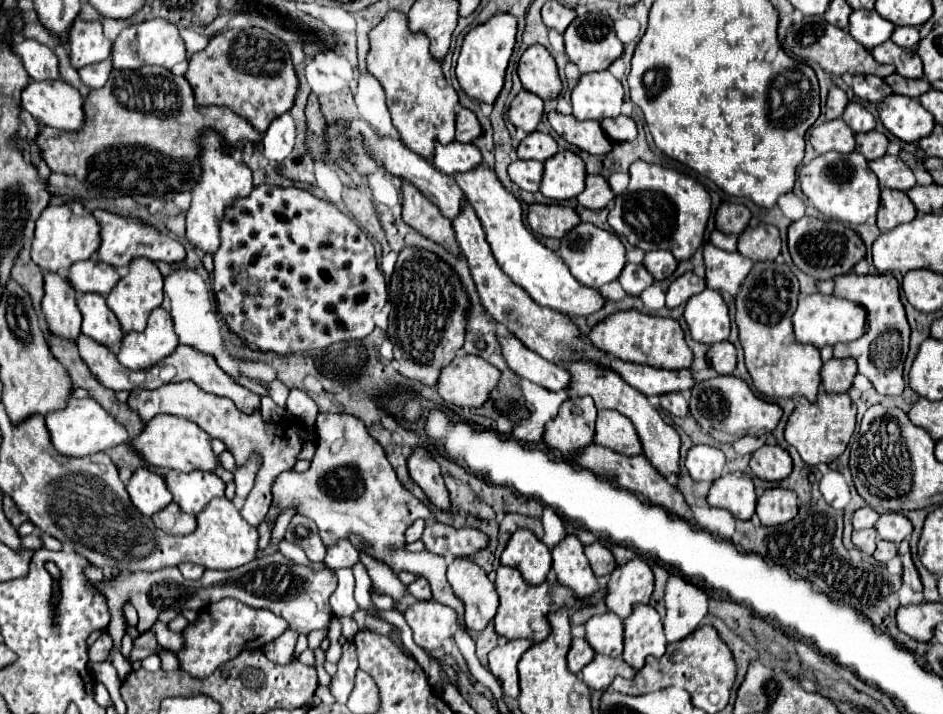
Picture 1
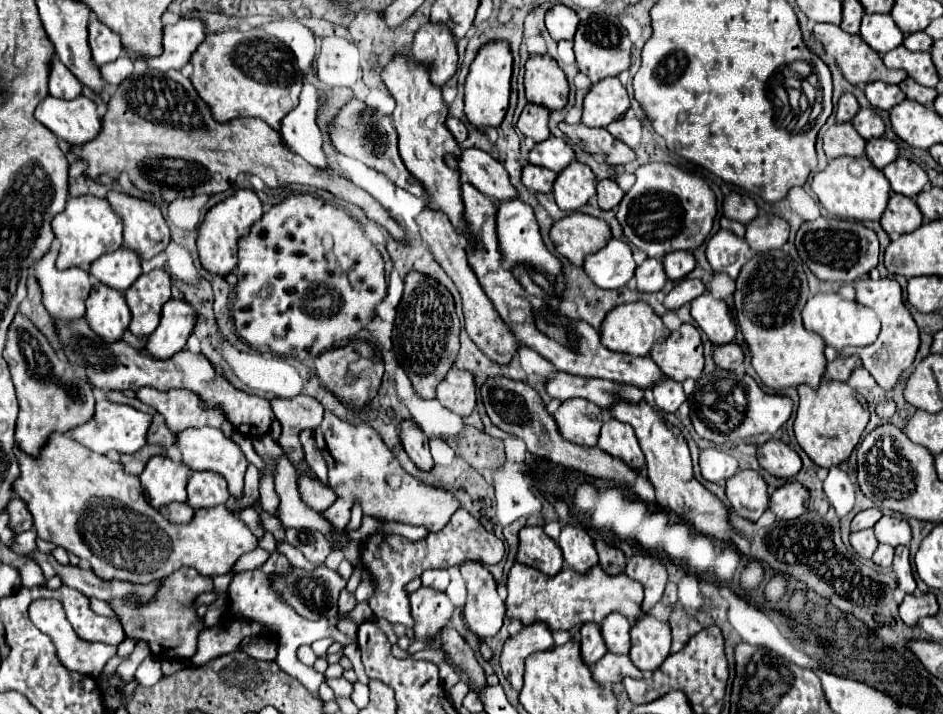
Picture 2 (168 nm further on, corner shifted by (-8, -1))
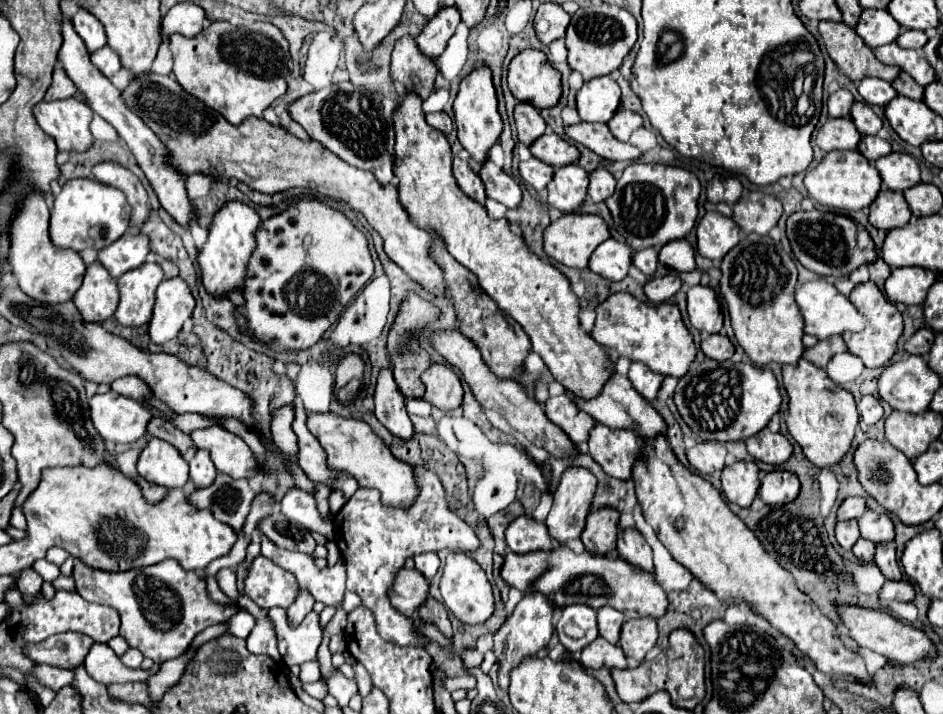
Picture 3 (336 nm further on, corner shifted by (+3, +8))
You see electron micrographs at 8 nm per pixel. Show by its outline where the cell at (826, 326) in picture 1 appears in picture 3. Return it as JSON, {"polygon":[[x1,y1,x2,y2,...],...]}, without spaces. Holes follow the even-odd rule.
{"polygon":[[812,280,796,288,796,302,804,318,804,332,816,336,818,340,824,340,828,336,842,334,848,330,860,332,866,324,864,316,850,304,850,300,844,294,840,294,832,282,826,282,826,280]]}

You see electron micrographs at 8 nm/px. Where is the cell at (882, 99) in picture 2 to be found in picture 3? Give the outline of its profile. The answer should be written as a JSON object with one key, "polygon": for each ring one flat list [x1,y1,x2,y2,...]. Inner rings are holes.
{"polygon":[[866,78,858,84,858,92,868,104,886,106,892,98,898,96,898,92,892,88,890,82,884,82,880,78]]}

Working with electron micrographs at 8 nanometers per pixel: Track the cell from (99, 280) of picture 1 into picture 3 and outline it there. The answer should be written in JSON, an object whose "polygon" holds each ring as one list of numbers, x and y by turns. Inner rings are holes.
{"polygon":[[126,232,114,244,100,250,98,260,114,278,120,278,124,272,142,266,146,262,148,252,150,252,150,238,146,234]]}

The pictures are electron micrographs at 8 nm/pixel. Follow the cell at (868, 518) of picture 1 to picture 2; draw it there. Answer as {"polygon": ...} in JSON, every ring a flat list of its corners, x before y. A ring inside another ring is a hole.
{"polygon":[[871,507,871,509,865,509,861,513,855,515,855,519,851,521,851,531,861,531,861,529,869,529,873,527,879,519,881,519,881,509,879,507]]}

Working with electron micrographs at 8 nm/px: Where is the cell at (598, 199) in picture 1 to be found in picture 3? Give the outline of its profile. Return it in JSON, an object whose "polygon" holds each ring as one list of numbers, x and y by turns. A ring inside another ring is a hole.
{"polygon":[[598,168,590,174,588,196,592,198,592,202,604,202,608,196,612,196,614,188,616,188,616,180,606,168]]}

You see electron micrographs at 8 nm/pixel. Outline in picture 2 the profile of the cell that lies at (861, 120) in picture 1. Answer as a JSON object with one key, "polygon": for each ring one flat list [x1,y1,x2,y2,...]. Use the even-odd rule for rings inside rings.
{"polygon":[[861,109,855,117,853,117,853,127,865,137,865,139,873,139,873,137,881,137,885,133,885,123,881,121,881,117,877,115,875,109]]}

